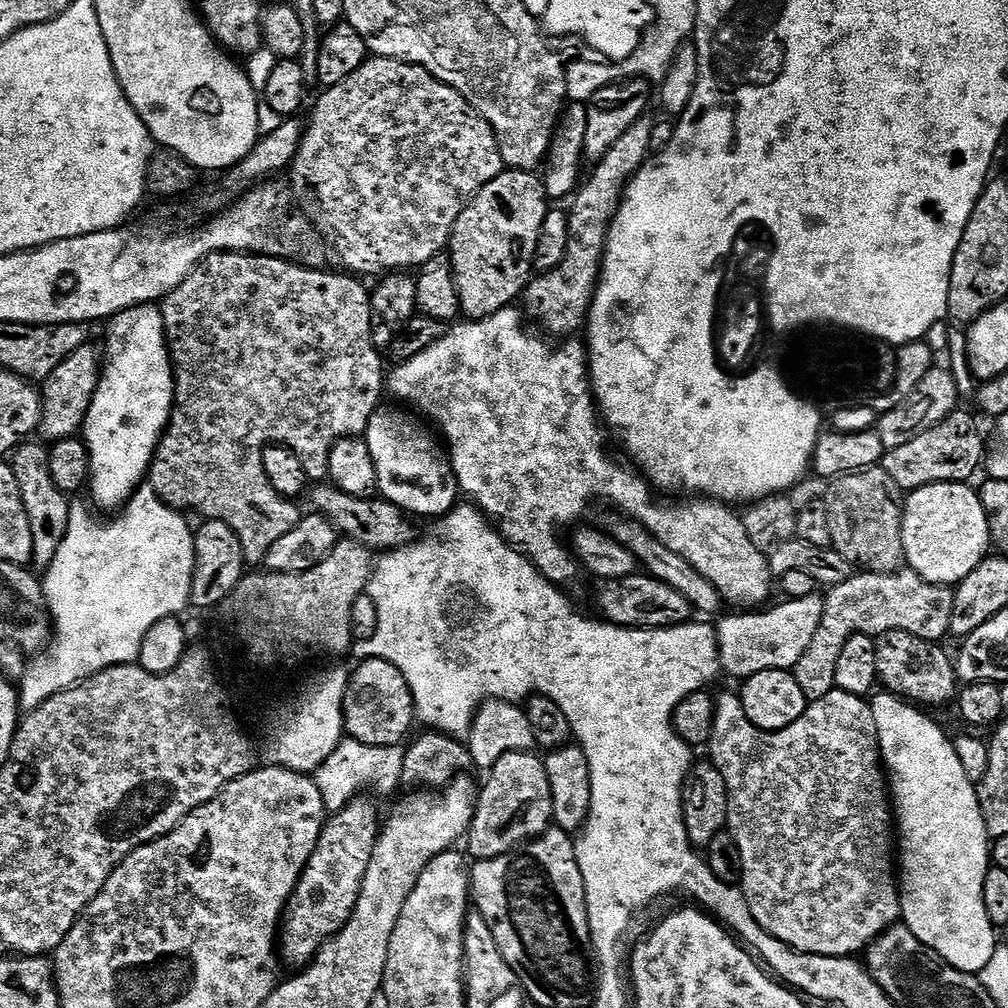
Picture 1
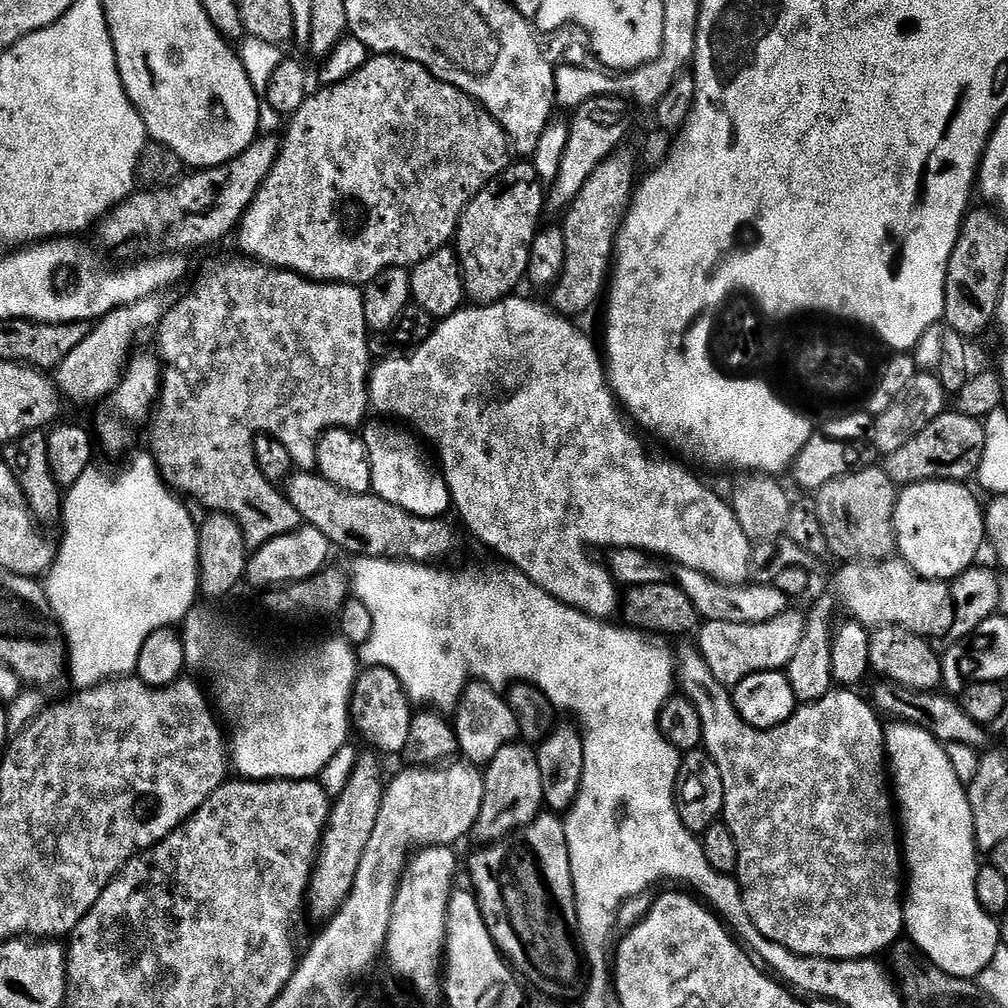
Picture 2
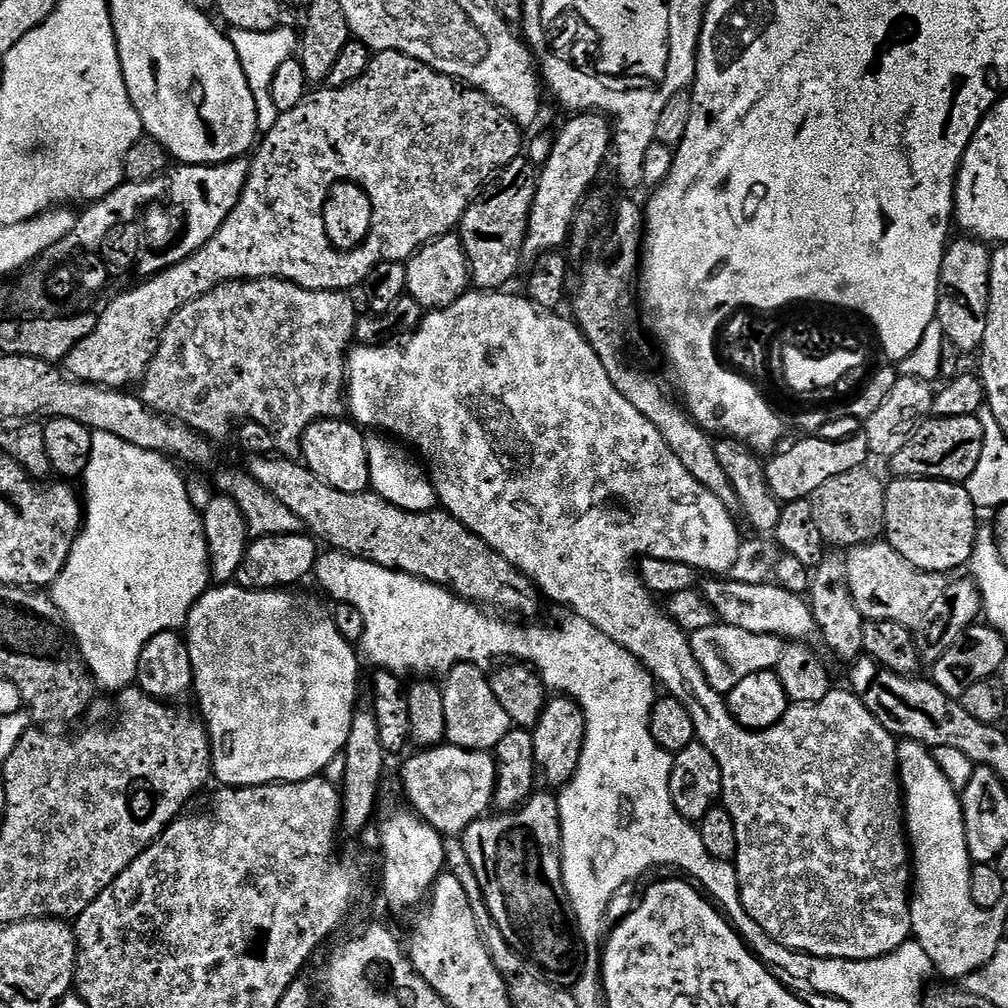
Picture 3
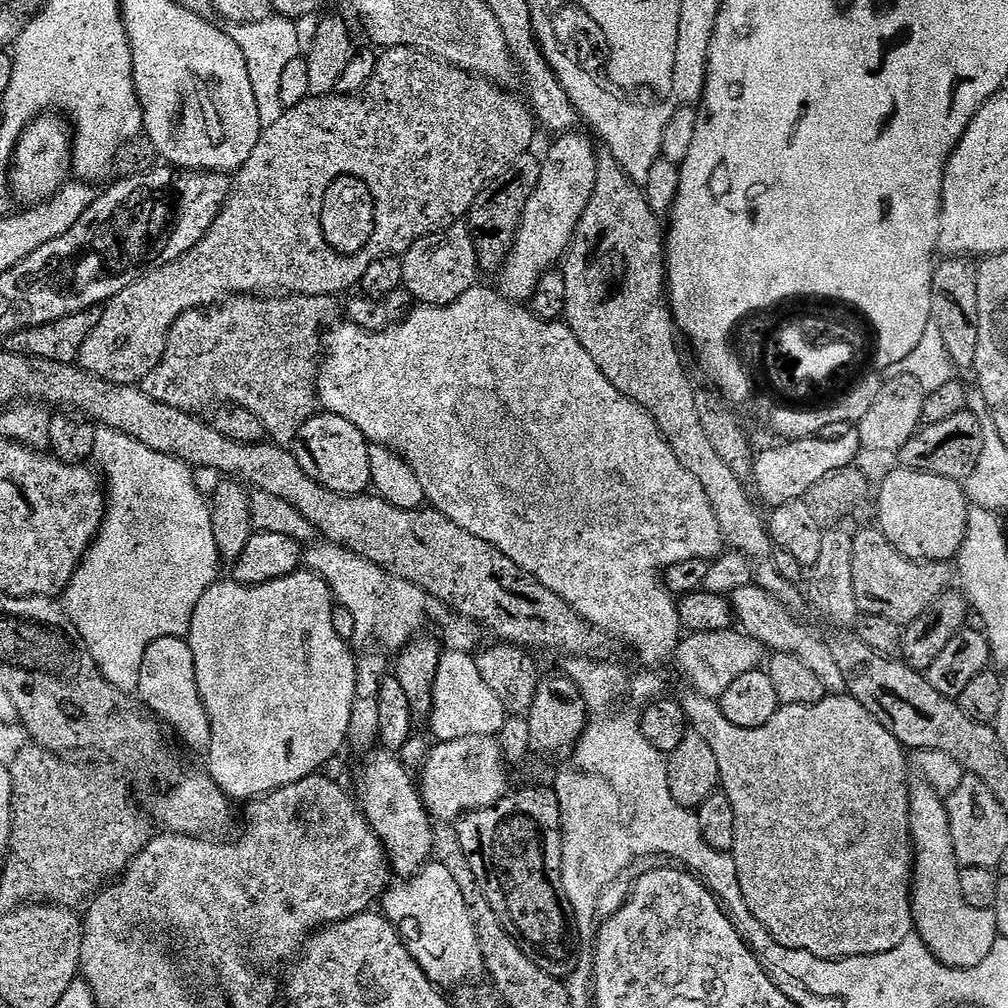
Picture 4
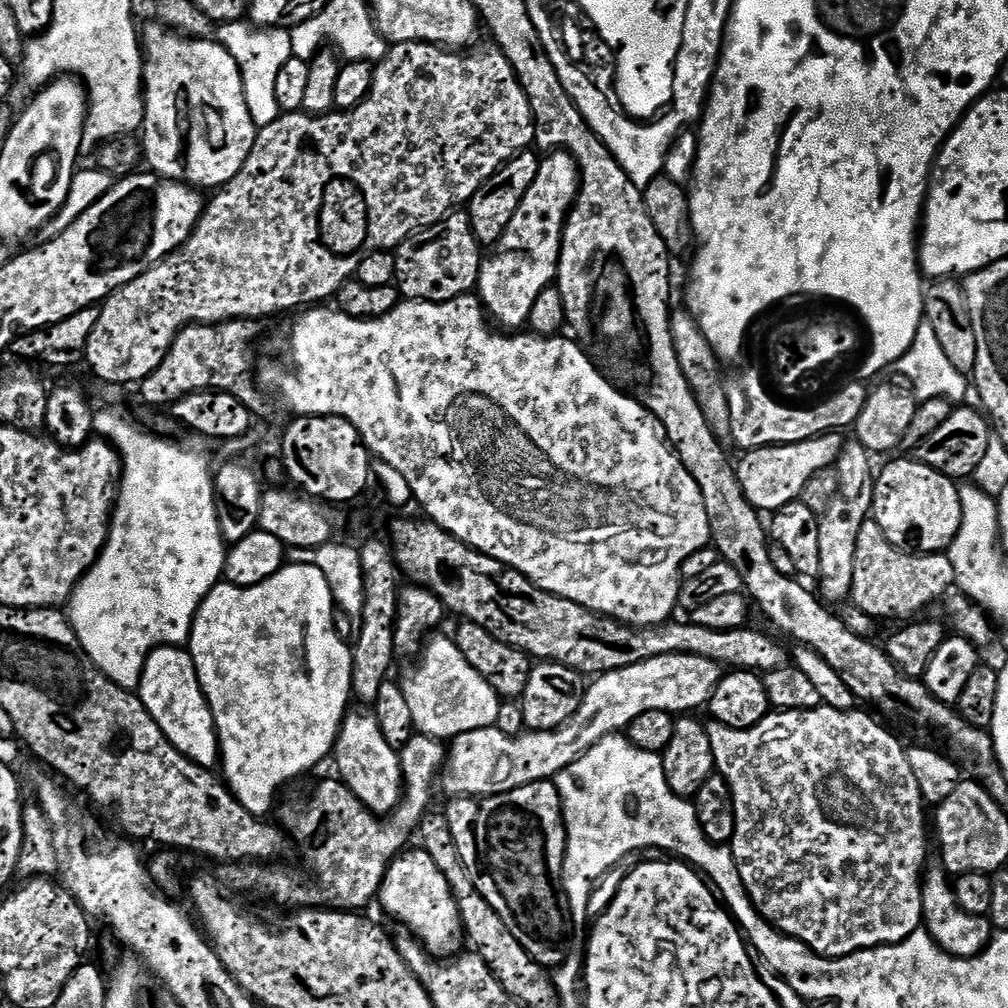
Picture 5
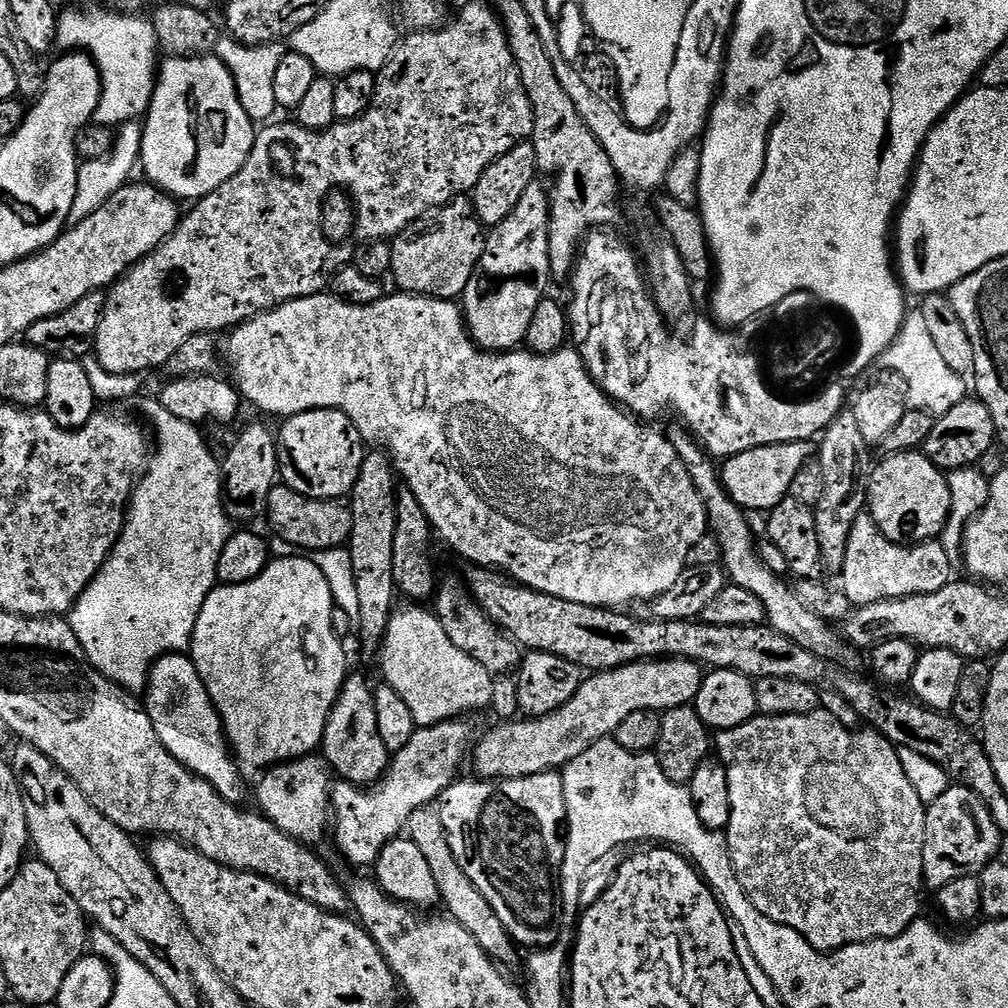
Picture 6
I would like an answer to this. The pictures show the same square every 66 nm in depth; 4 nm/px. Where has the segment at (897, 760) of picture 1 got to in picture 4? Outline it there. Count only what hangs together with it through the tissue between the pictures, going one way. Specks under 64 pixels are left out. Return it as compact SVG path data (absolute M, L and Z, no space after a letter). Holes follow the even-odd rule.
M927 782L917 783L912 789L912 842L914 845L914 871L912 873L912 923L915 935L922 938L922 942L932 951L934 958L938 958L946 966L951 968L966 968L977 966L994 950L998 933L996 930L996 914L992 908L975 908L970 901L962 894L962 882L960 881L960 870L962 865L956 861L956 851L954 850L954 838L950 834L950 818L948 817L948 805L945 797L932 789L932 785Z

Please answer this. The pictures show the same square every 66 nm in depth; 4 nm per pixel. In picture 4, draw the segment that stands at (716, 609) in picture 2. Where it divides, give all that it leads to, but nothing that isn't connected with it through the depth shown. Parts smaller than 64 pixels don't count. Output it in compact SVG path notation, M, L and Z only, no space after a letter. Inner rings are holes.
M745 582L730 593L730 599L735 623L749 636L760 641L765 649L773 653L790 652L802 662L806 662L806 666L810 666L810 670L818 674L821 684L829 693L840 694L845 691L842 671L832 653L833 645L824 641L822 637L815 636L806 625L799 624L784 609L786 607L779 596L760 588L755 582Z

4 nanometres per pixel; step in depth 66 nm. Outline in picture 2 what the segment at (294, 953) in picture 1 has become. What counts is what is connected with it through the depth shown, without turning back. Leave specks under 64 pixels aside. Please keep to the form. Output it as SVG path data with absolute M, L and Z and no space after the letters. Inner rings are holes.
M372 750L361 751L356 758L356 765L346 778L346 786L332 800L332 808L328 811L328 824L324 827L324 836L320 839L320 850L316 858L316 867L312 869L312 881L308 883L306 897L307 915L312 915L319 922L327 922L335 916L346 902L350 890L354 886L354 878L358 874L358 866L362 863L362 854L366 854L366 845L370 842L370 834L374 834L374 826L378 823L378 810L382 806L386 775L380 769L379 755Z

